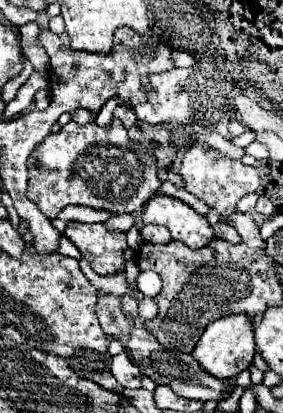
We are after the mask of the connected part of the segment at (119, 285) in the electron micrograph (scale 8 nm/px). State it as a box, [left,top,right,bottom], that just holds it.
[79,260,129,294]

